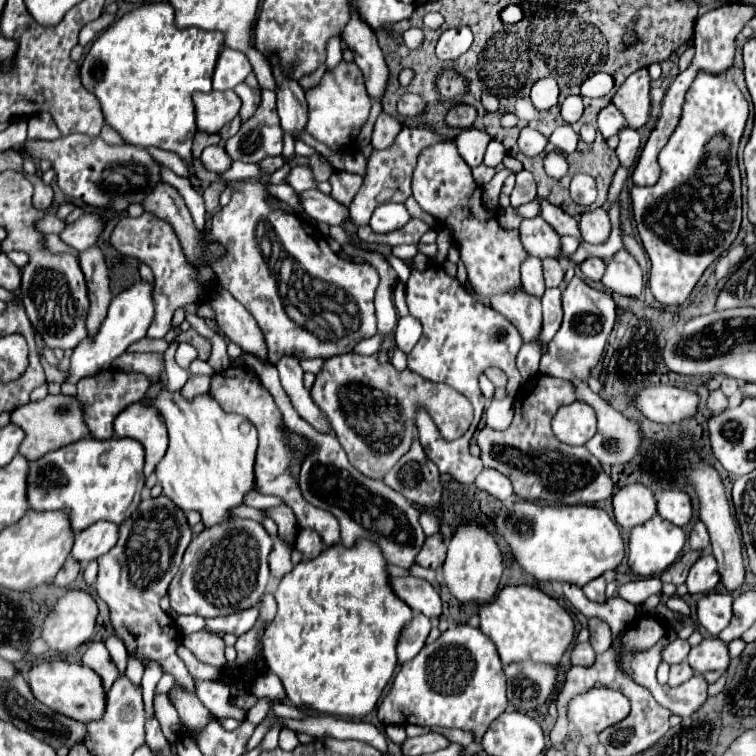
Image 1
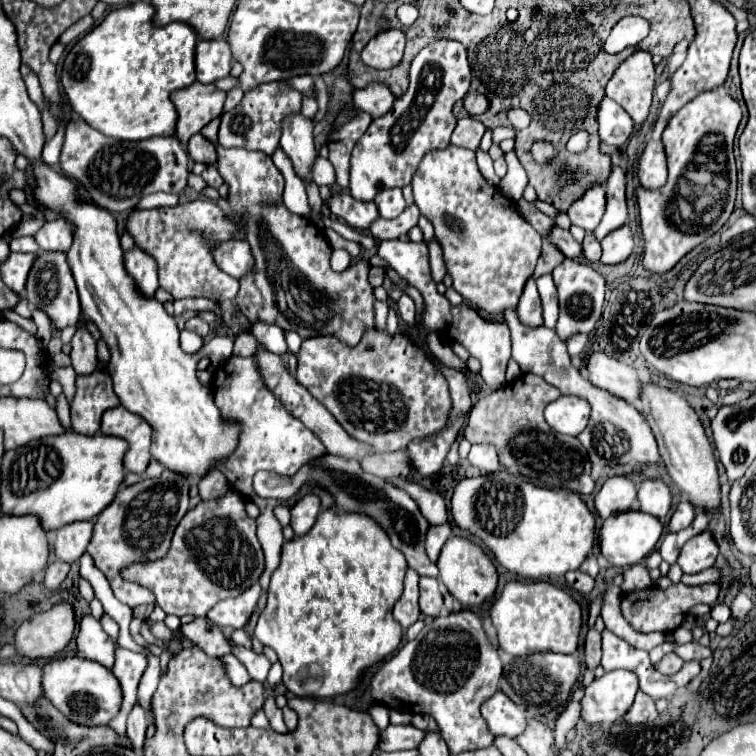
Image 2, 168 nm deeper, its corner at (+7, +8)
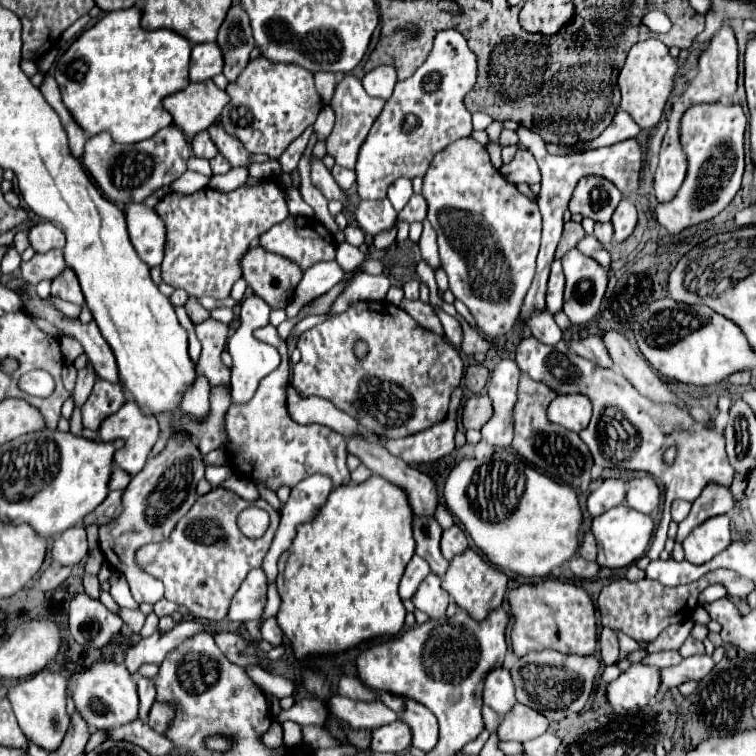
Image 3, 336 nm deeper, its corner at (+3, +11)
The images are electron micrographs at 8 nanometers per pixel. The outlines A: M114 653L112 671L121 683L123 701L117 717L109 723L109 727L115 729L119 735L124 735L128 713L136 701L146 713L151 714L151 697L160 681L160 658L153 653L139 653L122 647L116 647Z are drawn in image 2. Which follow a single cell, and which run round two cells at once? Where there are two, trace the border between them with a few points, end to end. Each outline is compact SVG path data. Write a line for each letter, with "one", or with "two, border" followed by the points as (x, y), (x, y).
A: two, border (147, 653), (147, 665), (137, 684), (138, 700)

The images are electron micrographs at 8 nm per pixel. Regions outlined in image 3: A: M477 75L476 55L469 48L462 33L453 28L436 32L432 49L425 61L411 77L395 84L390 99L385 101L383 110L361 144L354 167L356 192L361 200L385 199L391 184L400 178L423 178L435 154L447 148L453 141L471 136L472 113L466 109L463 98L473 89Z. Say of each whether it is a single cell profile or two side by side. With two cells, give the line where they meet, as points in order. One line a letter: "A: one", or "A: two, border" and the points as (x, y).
A: one

